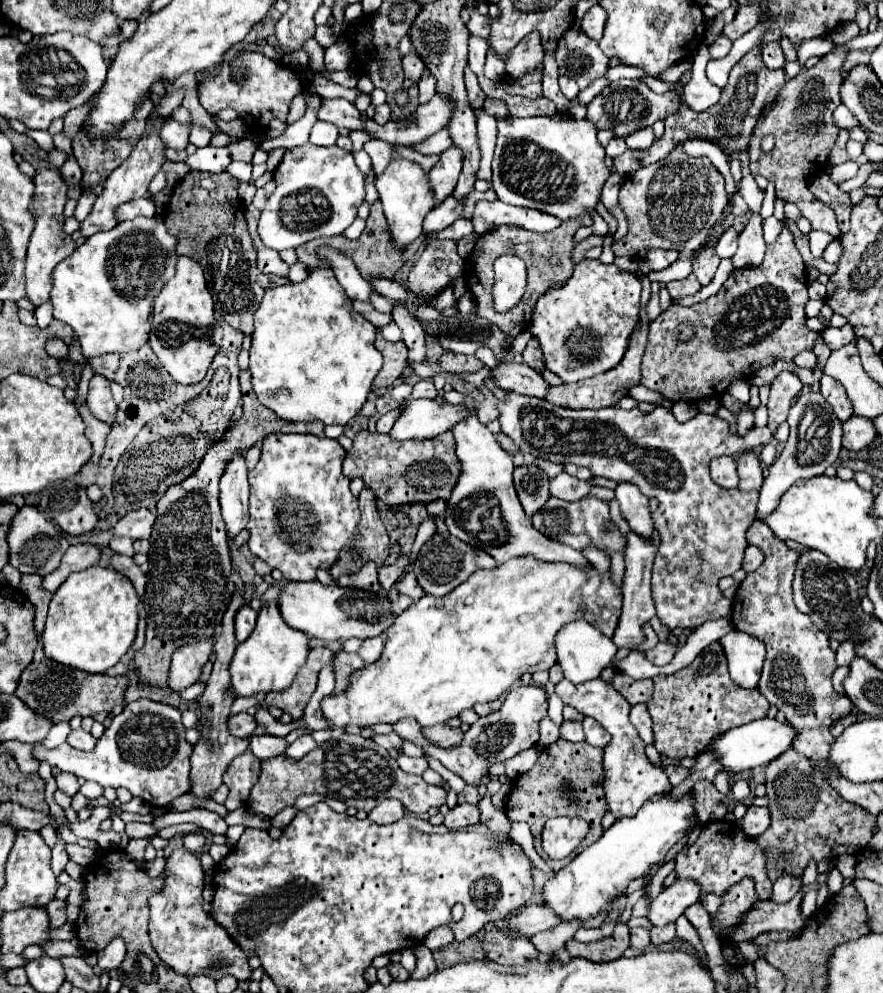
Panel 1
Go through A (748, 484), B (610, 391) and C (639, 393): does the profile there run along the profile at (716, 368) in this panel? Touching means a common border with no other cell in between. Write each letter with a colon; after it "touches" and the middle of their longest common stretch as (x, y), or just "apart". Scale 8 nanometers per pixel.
A: apart
B: touches (643, 352)
C: touches (652, 390)

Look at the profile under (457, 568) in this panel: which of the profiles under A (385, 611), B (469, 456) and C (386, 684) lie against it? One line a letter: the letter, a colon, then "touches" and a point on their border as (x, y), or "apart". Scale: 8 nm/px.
A: apart
B: touches (476, 546)
C: touches (461, 582)

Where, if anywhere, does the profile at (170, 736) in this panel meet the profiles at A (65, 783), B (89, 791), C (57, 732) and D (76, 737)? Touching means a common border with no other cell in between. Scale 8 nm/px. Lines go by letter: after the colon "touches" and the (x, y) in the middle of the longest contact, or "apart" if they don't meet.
A: touches (70, 773)
B: touches (96, 782)
C: touches (52, 748)
D: touches (81, 749)

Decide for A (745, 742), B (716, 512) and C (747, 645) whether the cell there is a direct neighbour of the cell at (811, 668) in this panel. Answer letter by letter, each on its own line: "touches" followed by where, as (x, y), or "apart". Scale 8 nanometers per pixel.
A: touches (796, 730)
B: touches (747, 530)
C: touches (765, 649)

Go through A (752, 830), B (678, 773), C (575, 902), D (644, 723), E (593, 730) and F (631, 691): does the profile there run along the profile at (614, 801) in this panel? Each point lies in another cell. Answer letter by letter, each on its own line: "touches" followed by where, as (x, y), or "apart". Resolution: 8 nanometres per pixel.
A: apart
B: touches (667, 776)
C: touches (643, 806)
D: touches (635, 726)
E: touches (602, 728)
F: touches (621, 694)

